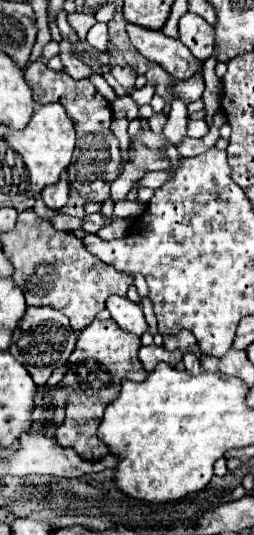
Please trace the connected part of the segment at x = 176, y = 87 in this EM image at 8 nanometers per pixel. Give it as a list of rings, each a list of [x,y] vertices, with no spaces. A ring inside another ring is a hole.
[[[194,75],[194,79],[188,79],[188,81],[172,81],[170,85],[170,93],[184,101],[186,105],[190,105],[192,101],[198,101],[202,97],[202,91],[204,91],[204,81],[202,81],[202,75]]]

